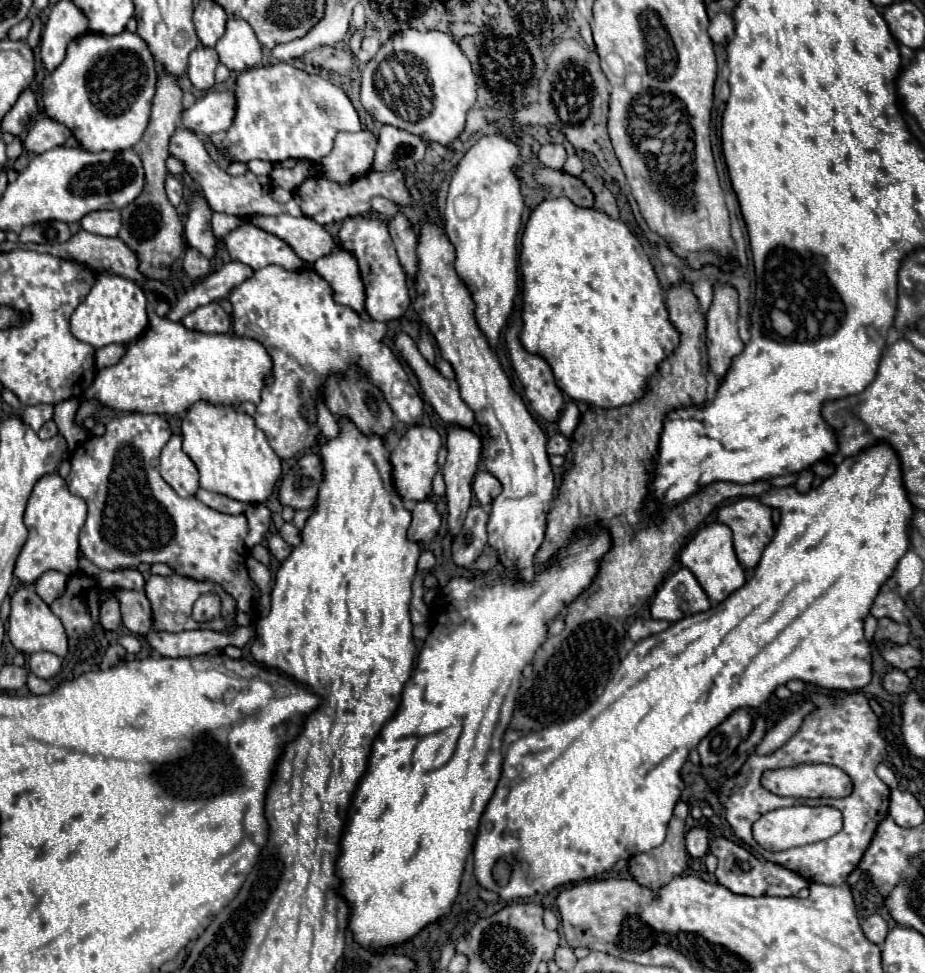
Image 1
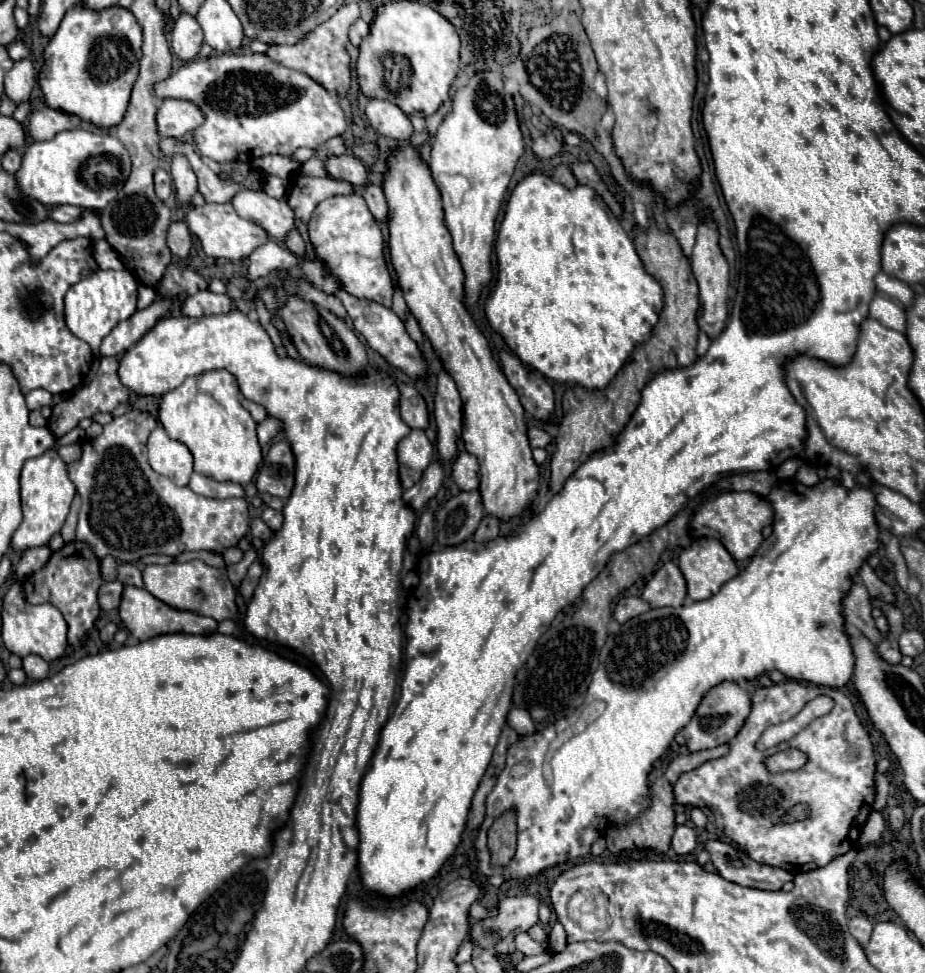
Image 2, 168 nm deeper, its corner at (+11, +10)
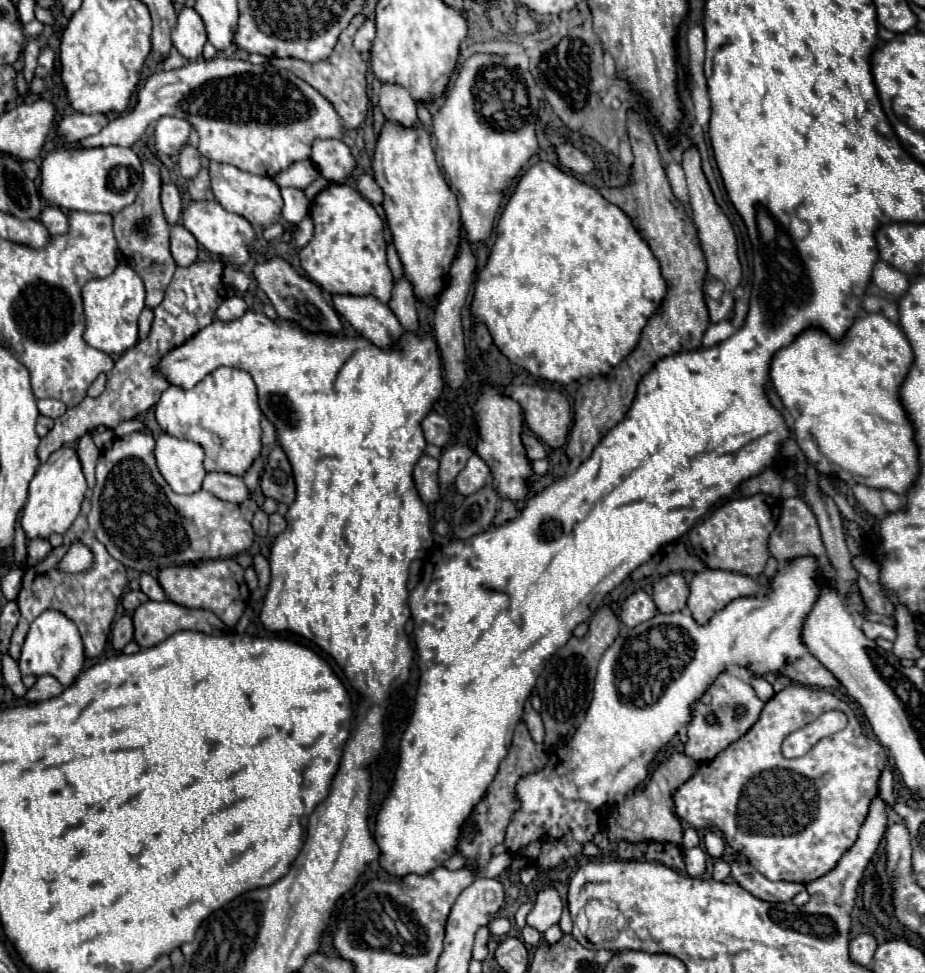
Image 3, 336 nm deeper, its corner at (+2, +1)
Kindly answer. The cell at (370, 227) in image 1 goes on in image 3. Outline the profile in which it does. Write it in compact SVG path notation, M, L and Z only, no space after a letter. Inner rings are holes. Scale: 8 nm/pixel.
M330 184L314 198L310 210L314 218L314 238L300 250L300 264L310 280L332 296L374 296L382 304L388 304L394 280L386 264L384 222L370 202L348 184Z

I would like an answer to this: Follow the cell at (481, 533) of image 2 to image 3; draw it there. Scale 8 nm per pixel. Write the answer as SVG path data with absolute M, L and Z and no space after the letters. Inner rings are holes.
M502 500L500 502L500 510L498 510L498 514L496 514L496 518L494 518L494 526L502 526L502 524L506 524L506 522L510 522L512 518L516 518L516 504L514 502L510 502L510 500Z

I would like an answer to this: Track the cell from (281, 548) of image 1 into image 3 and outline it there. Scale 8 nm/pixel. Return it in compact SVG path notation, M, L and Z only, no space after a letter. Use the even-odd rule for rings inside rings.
M258 510L258 512L254 514L252 528L254 528L254 532L256 532L258 536L266 538L266 536L268 536L268 514L266 514L266 512L262 512L262 510Z

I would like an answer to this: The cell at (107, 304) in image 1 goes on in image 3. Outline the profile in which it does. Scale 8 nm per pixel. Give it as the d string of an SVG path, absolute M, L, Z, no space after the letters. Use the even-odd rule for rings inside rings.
M118 264L116 270L102 280L90 280L82 288L86 330L84 340L102 352L126 352L138 342L138 316L144 308L144 286L138 274L128 264Z

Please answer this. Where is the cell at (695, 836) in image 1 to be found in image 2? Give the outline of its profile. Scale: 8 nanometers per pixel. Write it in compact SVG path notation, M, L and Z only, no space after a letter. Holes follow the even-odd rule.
M679 825L679 827L675 829L671 847L673 847L673 851L675 851L677 855L687 855L687 853L691 853L691 851L697 847L697 837L695 837L693 829L687 827L687 825Z

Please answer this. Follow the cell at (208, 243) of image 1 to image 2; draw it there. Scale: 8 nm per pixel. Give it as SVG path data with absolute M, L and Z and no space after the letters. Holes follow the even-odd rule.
M177 153L177 157L171 159L171 177L175 183L177 197L181 199L183 205L187 205L191 201L193 193L198 191L198 181L189 161L185 161L185 157L181 157L181 153Z

